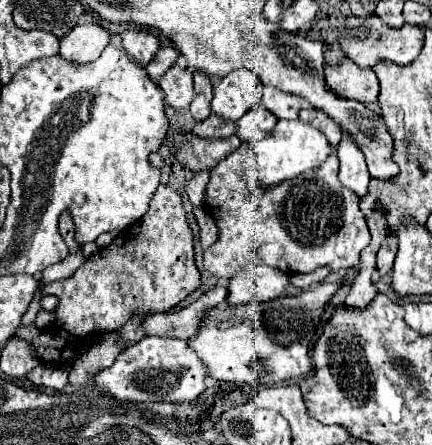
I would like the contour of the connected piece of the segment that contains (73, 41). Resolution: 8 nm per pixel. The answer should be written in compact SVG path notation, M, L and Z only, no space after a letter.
M79 24L61 40L59 56L87 64L101 56L101 52L109 46L109 38L109 32L99 24Z

